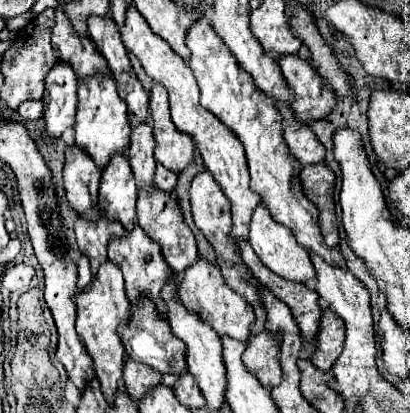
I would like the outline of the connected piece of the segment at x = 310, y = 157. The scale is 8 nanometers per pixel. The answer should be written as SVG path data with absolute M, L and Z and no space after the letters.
M300 123L286 125L284 141L290 153L300 161L300 165L320 163L324 159L324 147L316 139L316 135L308 129L308 125L300 125Z

